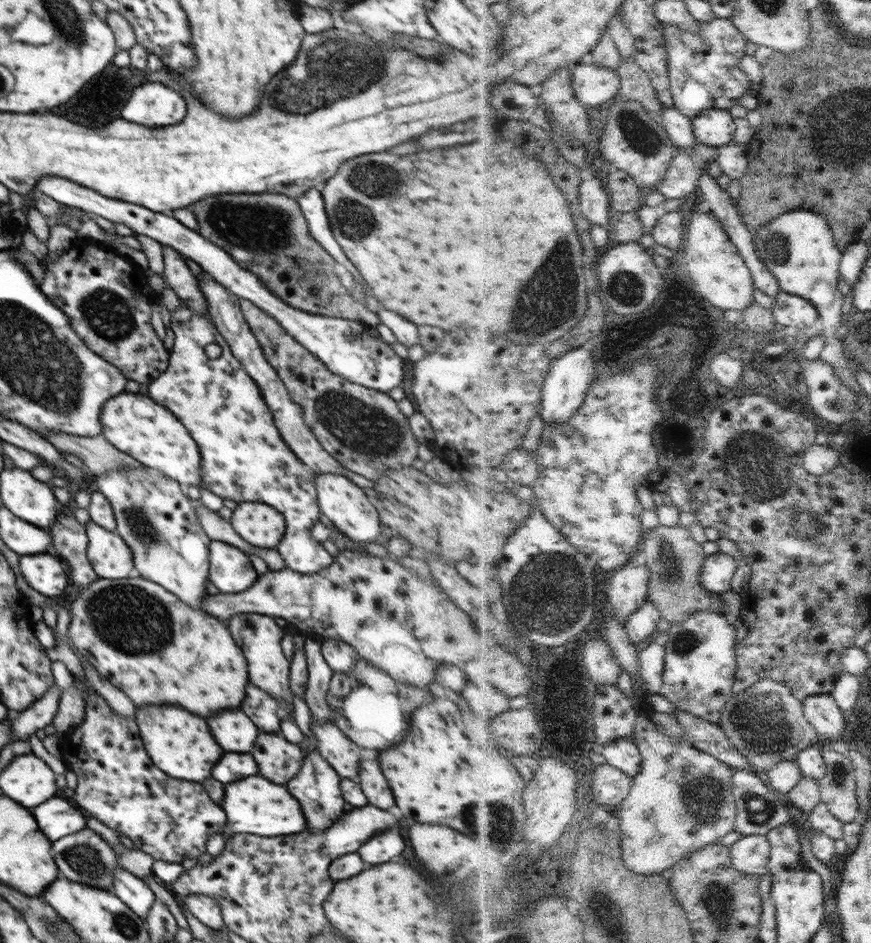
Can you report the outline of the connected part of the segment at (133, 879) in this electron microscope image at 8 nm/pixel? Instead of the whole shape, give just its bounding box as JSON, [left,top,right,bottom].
[113,867,158,920]

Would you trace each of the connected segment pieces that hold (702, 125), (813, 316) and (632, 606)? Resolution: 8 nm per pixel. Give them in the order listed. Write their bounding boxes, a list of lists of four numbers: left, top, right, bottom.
[[693,109,736,148],[773,291,821,329],[604,565,652,624]]

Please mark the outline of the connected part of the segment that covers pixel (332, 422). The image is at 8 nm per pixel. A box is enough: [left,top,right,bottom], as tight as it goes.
[241,299,420,482]

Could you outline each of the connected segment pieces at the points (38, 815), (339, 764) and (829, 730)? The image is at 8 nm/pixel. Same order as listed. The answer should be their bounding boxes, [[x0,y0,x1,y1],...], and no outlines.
[[32,796,88,842],[310,722,361,782],[804,694,849,740]]

